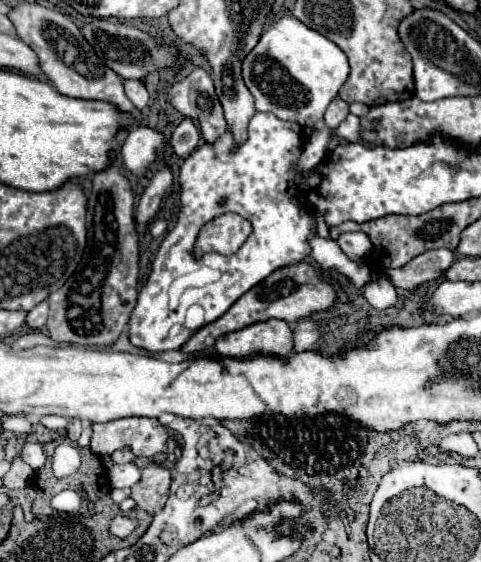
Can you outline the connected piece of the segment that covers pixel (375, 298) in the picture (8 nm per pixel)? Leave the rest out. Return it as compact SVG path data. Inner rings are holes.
M375 279L363 287L363 295L375 309L387 309L395 305L395 287L387 279Z

